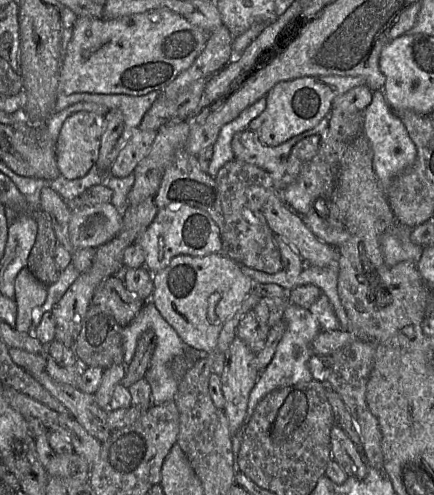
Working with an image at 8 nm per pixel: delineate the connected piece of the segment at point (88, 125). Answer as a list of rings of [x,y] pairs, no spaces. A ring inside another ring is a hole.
[[[80,111],[64,122],[56,142],[60,175],[73,180],[84,177],[99,157],[105,115]]]

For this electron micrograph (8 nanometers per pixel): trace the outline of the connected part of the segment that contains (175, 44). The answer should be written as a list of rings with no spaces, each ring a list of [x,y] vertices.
[[[151,9],[110,20],[77,17],[59,72],[58,94],[141,96],[152,91],[163,91],[179,73],[192,65],[205,46],[207,35],[203,29],[170,10]]]

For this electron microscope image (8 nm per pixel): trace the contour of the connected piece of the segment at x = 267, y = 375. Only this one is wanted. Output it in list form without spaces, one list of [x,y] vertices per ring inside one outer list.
[[[291,303],[286,307],[286,309],[285,309],[285,311],[284,311],[283,320],[284,320],[285,323],[286,323],[285,333],[284,333],[282,339],[280,340],[280,342],[279,342],[279,344],[278,344],[278,346],[277,346],[277,349],[276,349],[276,351],[275,351],[275,354],[274,354],[273,359],[272,359],[271,362],[268,364],[268,366],[261,372],[261,374],[260,374],[260,376],[259,376],[259,378],[258,378],[258,380],[257,380],[255,386],[253,387],[253,389],[252,389],[252,391],[251,391],[251,393],[250,393],[249,402],[248,402],[248,408],[247,408],[247,414],[246,414],[246,418],[245,418],[245,421],[244,421],[244,427],[242,427],[238,432],[236,432],[236,433],[234,433],[234,434],[232,435],[232,447],[233,447],[233,454],[234,454],[234,472],[235,472],[235,474],[238,473],[238,472],[240,472],[240,471],[239,471],[239,467],[238,467],[238,463],[237,463],[237,460],[238,460],[238,454],[239,454],[240,447],[241,447],[242,436],[243,436],[243,434],[244,434],[244,428],[245,428],[245,426],[248,424],[250,418],[252,417],[252,414],[253,414],[253,412],[254,412],[254,410],[255,410],[257,404],[258,404],[266,395],[268,395],[270,392],[272,392],[272,391],[274,391],[274,390],[276,390],[276,389],[283,388],[283,387],[288,387],[288,386],[293,386],[293,385],[295,385],[295,384],[297,384],[297,383],[300,383],[300,382],[309,382],[309,381],[311,381],[311,380],[313,379],[313,375],[312,375],[312,373],[311,373],[311,371],[310,371],[310,369],[309,369],[308,363],[309,363],[309,359],[314,355],[313,349],[312,349],[312,343],[313,343],[313,340],[316,338],[316,336],[322,331],[321,325],[319,324],[319,322],[317,321],[317,319],[313,316],[313,314],[309,311],[309,309],[305,309],[305,308],[303,308],[303,307],[300,307],[300,306],[297,306],[297,305],[295,305],[295,304],[291,304]]]

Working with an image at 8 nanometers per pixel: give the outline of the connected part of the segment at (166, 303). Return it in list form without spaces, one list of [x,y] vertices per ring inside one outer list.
[[[222,253],[200,257],[178,255],[165,269],[153,274],[154,289],[151,299],[187,346],[212,356],[212,372],[221,376],[225,366],[225,353],[217,350],[219,335],[231,314],[254,289],[254,282],[242,272],[238,262]]]

